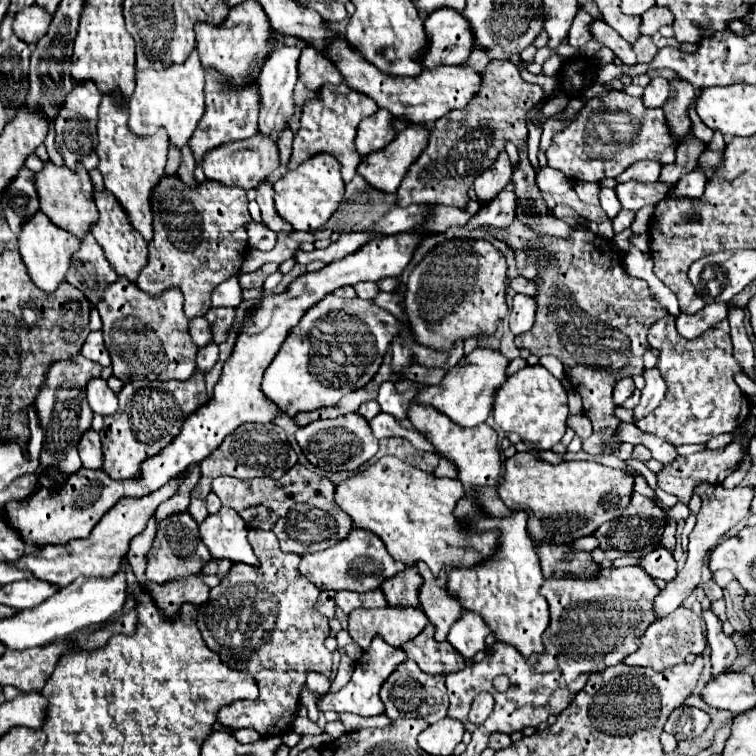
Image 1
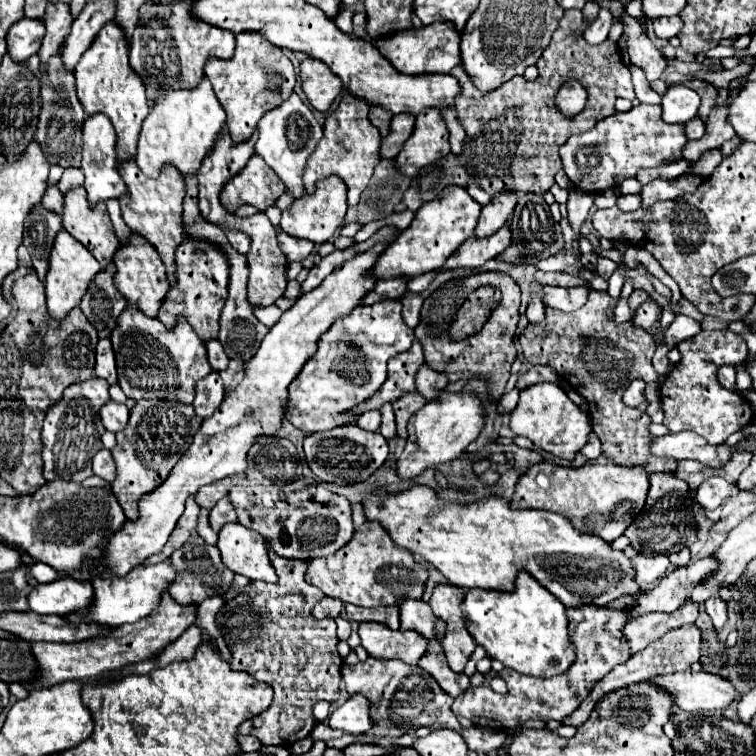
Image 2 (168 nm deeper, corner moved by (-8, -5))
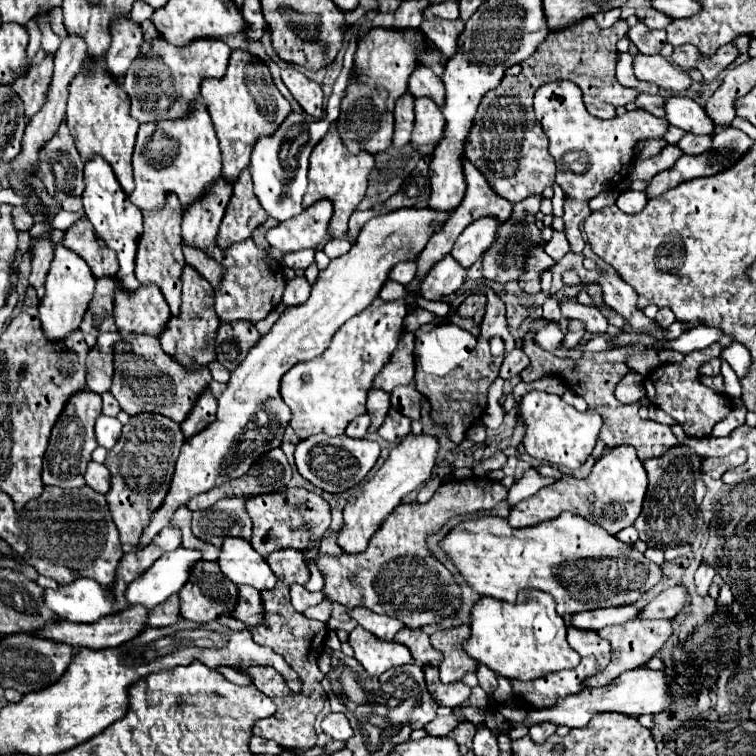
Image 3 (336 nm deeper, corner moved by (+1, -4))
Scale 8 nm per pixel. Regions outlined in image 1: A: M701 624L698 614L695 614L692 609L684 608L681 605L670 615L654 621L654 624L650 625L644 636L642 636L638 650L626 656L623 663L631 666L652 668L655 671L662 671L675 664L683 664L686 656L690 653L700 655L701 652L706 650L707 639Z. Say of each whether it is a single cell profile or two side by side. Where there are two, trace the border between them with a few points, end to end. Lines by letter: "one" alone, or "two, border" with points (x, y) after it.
A: one

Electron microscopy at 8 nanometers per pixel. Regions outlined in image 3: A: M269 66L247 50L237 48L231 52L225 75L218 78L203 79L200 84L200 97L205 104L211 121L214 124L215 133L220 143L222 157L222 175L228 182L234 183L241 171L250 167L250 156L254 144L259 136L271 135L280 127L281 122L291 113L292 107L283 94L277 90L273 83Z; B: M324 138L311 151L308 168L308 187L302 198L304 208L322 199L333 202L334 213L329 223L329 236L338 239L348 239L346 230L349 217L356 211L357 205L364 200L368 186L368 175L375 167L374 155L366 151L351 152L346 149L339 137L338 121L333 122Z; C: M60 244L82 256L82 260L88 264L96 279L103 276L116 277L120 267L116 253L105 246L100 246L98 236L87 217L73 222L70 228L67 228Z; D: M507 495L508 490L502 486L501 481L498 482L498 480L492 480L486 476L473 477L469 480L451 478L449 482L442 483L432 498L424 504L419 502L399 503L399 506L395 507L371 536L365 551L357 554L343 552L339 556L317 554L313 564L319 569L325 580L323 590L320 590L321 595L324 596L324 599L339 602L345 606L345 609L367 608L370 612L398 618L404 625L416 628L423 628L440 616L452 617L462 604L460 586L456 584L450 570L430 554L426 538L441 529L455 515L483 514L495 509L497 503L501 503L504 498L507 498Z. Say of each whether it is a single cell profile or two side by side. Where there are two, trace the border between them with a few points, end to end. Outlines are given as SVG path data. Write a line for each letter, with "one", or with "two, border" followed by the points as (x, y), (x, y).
A: one
B: one
C: one
D: one

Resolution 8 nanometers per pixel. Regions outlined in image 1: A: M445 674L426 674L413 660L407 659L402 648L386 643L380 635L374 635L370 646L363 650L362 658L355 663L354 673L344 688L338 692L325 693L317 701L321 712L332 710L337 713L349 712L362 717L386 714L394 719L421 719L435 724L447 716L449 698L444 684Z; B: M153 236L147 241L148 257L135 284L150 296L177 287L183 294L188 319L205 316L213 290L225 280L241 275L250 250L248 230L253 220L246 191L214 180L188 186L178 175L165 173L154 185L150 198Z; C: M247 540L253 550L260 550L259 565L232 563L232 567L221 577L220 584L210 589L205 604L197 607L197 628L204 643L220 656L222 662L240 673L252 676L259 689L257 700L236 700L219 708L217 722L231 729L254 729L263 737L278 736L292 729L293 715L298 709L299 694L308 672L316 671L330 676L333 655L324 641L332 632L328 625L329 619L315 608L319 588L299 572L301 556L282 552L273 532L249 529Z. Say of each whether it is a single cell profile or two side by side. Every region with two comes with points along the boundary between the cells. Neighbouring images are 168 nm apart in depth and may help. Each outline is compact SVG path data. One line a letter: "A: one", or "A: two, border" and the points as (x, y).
A: two, border (407, 659), (381, 685), (379, 697), (385, 712)
B: one
C: one

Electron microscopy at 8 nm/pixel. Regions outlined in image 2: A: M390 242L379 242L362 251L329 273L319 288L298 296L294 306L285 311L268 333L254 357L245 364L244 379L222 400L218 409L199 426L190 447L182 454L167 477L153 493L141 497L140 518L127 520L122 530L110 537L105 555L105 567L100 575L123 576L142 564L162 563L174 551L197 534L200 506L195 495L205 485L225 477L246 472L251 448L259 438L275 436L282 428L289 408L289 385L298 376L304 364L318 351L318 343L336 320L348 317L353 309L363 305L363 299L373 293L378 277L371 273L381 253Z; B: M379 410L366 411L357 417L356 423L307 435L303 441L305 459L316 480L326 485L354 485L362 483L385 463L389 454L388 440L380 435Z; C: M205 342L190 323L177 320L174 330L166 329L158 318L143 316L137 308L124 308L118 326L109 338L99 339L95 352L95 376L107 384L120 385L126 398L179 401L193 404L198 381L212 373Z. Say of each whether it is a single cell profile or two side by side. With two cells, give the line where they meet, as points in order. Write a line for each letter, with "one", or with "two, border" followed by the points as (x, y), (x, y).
A: two, border (194, 496), (191, 495), (185, 501), (183, 511), (161, 549), (151, 555), (146, 562)
B: two, border (354, 424), (367, 431), (378, 432)
C: two, border (110, 338), (116, 363), (117, 383)

